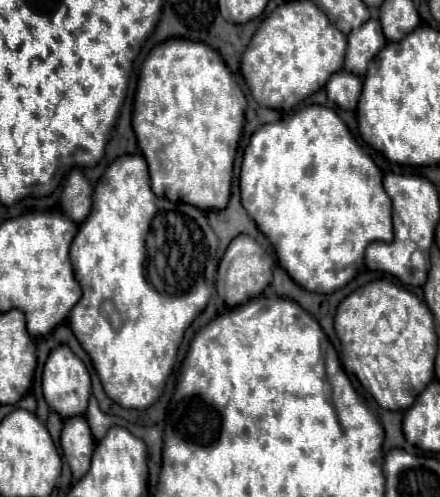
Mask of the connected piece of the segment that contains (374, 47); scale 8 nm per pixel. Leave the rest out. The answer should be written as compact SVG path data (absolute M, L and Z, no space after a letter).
M368 20L364 26L352 30L348 34L348 48L344 68L352 74L364 76L368 62L378 54L378 50L386 44L386 38L380 30L378 20Z

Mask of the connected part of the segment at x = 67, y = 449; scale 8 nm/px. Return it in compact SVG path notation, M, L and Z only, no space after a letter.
M82 416L64 420L60 432L60 446L72 470L74 480L82 478L88 472L92 450L94 450L94 438L88 430L88 422Z

